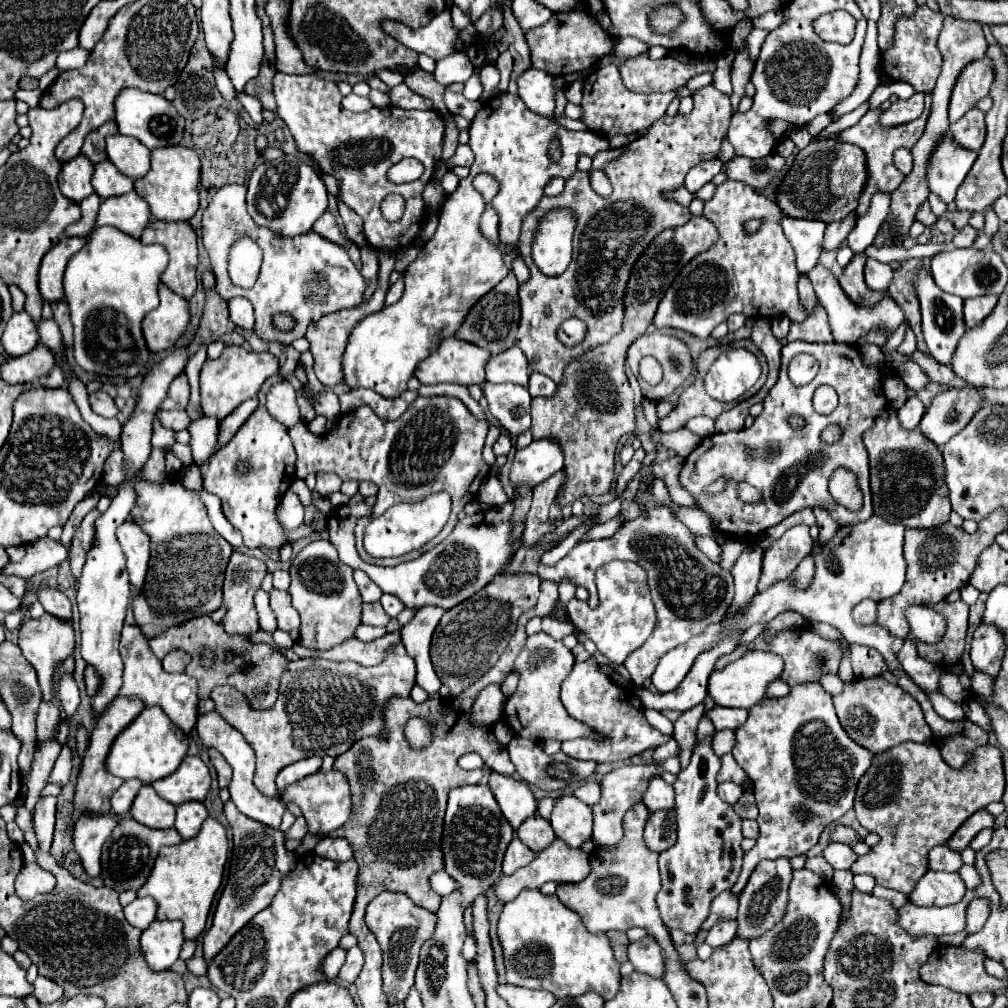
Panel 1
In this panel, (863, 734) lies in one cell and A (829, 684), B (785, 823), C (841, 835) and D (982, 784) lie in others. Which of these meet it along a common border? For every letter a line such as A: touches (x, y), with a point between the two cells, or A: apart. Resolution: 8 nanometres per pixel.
A: touches (840, 692)
B: touches (845, 731)
C: apart
D: touches (902, 742)

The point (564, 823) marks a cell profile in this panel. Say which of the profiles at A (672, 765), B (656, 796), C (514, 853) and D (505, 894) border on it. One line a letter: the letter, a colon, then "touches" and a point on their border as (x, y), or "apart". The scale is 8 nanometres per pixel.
A: touches (592, 822)
B: apart
C: apart
D: touches (567, 844)

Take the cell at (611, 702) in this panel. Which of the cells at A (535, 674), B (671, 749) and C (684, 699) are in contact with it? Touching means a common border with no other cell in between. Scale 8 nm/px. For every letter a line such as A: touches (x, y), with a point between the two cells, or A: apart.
A: touches (565, 707)
B: touches (663, 744)
C: touches (637, 698)

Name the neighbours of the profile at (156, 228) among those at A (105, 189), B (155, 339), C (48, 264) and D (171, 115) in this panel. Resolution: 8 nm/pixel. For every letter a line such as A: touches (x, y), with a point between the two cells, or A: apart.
A: apart
B: touches (173, 291)
C: apart
D: apart

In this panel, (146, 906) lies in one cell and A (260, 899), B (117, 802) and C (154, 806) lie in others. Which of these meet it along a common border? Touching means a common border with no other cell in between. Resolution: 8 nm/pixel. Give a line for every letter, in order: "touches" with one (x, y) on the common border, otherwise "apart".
A: apart
B: apart
C: apart

